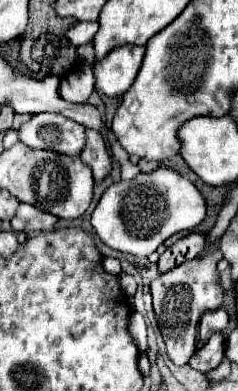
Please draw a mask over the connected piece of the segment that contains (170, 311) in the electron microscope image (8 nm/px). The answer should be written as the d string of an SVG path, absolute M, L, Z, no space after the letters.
M204 252L198 258L174 268L166 274L160 274L150 284L158 328L166 342L170 360L178 366L188 364L190 356L196 350L196 332L198 332L198 322L200 322L202 314L206 310L216 310L222 304L222 288L220 288L218 270L216 270L216 264L220 258L222 258L220 252L210 252L210 254Z

